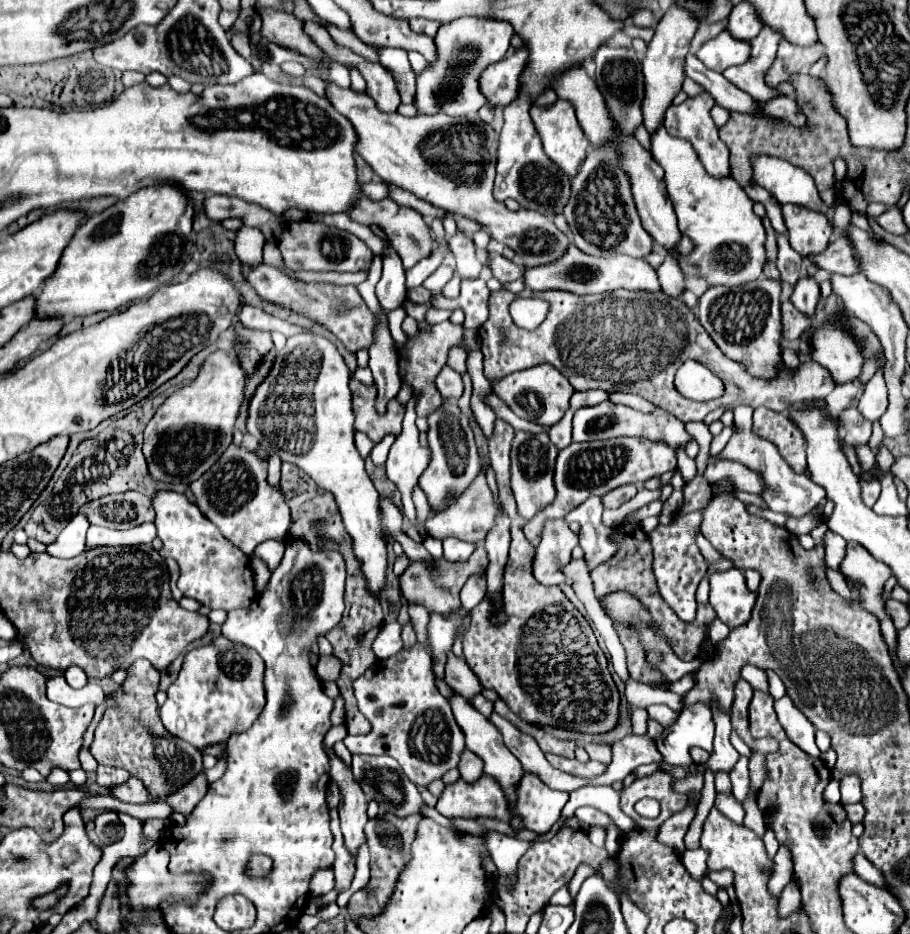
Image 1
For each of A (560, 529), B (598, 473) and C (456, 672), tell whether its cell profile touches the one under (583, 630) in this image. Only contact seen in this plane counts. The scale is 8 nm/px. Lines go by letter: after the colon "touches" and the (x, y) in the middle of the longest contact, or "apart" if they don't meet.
A: touches (535, 576)
B: touches (527, 538)
C: touches (473, 672)

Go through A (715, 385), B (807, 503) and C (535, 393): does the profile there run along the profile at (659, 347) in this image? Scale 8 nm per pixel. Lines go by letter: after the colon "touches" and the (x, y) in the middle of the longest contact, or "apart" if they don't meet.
A: touches (708, 370)
B: touches (745, 405)
C: touches (537, 365)

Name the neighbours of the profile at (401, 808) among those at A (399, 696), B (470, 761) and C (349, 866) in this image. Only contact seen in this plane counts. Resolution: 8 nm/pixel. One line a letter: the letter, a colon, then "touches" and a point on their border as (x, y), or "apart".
A: touches (397, 761)
B: apart
C: apart

